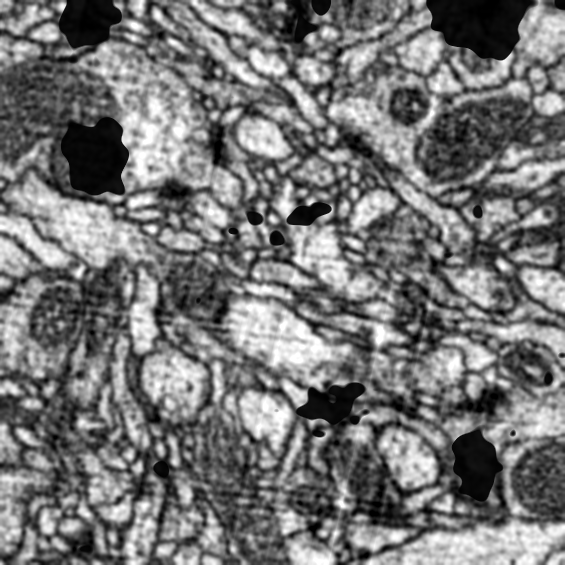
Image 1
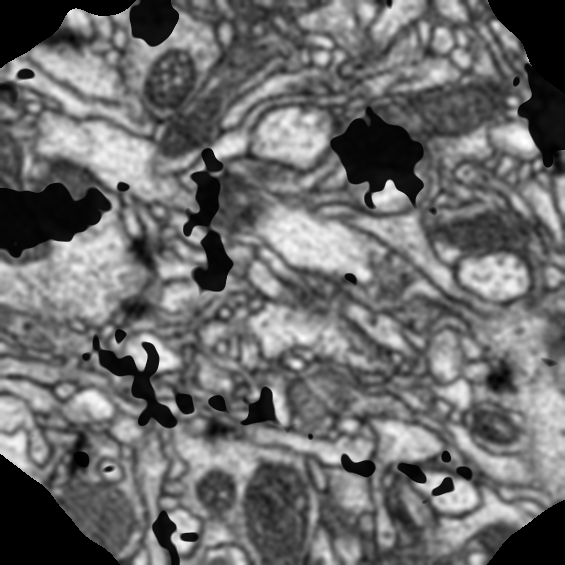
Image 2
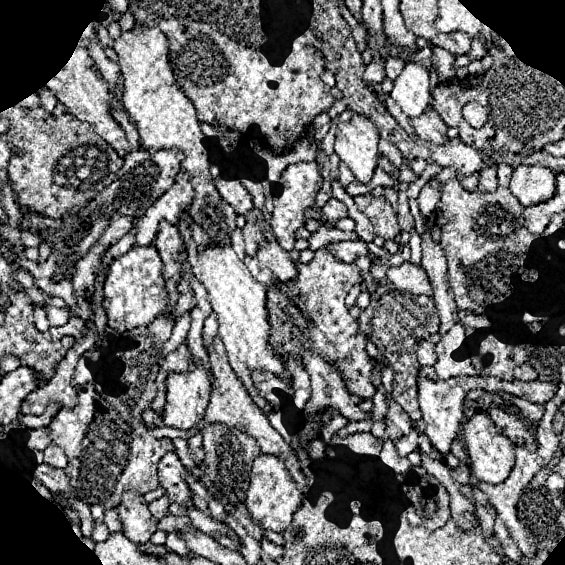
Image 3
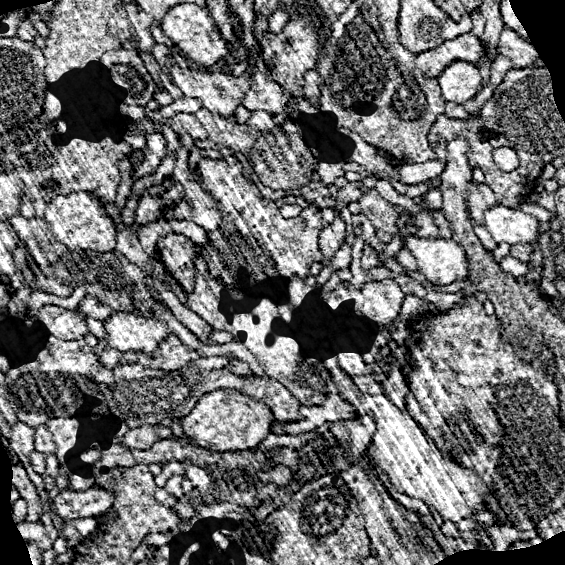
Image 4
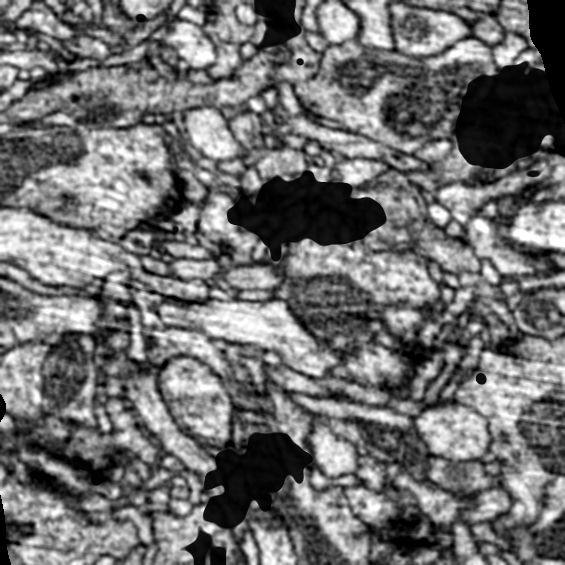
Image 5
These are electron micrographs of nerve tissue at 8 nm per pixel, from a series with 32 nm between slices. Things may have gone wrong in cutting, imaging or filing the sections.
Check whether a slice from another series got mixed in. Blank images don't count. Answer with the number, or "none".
none

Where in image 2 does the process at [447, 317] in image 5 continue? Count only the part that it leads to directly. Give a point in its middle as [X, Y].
[385, 330]

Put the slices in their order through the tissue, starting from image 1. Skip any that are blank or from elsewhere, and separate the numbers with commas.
1, 2, 3, 4, 5

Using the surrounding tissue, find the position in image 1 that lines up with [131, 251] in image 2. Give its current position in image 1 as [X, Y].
[166, 182]

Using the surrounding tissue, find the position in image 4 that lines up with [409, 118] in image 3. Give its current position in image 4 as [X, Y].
[479, 219]

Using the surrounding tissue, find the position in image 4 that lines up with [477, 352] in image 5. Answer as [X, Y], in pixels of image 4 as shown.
[134, 157]

